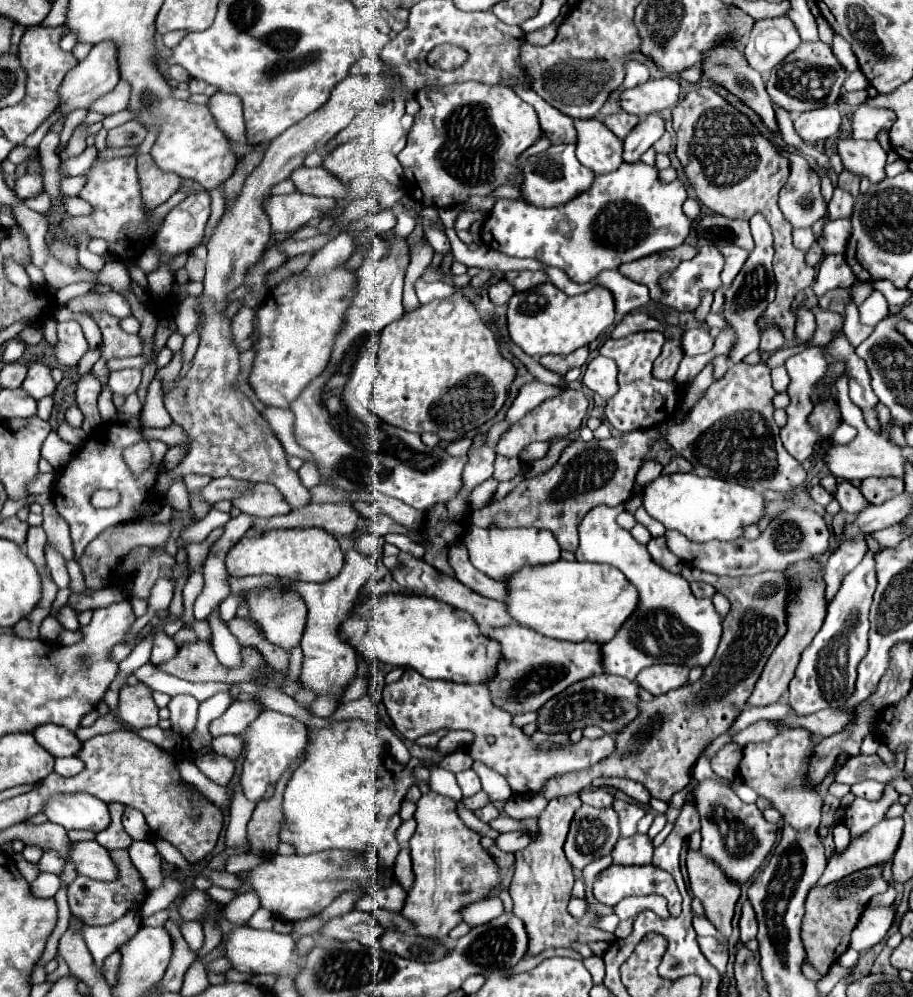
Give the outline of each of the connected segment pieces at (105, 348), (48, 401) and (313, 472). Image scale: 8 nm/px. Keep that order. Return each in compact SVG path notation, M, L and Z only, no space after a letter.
M90 313L98 327L102 329L102 357L108 359L124 359L142 355L144 343L138 335L130 335L122 331L120 321L108 313Z
M53 394L47 397L44 397L40 401L38 401L38 406L37 406L38 409L37 409L36 415L41 419L47 421L49 420L52 414L54 406L55 406L55 402L53 399Z
M317 468L298 469L298 475L306 487L314 487L322 481L322 477Z

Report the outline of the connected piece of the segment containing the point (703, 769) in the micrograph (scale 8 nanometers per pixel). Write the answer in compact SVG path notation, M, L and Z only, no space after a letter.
M704 751L700 753L700 757L698 757L698 763L694 763L694 769L692 769L692 775L694 775L694 779L696 781L700 781L700 779L716 779L722 783L728 783L725 779L719 778L712 769L710 769L710 761L708 761L708 757L704 755Z

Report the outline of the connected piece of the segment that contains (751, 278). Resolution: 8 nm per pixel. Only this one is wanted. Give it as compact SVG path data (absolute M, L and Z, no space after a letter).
M754 215L750 219L750 229L752 229L752 237L754 237L754 249L748 255L744 267L740 269L740 273L734 277L732 285L724 291L726 301L724 301L724 319L732 325L736 337L738 337L738 345L734 347L730 361L738 363L742 361L748 353L758 349L760 343L760 331L756 321L760 319L760 315L766 311L768 303L774 301L776 295L776 281L774 281L774 273L772 273L772 255L774 255L774 247L772 247L772 231L764 219L764 215Z

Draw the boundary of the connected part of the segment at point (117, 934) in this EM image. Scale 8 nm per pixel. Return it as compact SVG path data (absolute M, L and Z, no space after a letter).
M134 907L116 923L110 923L110 925L102 925L102 927L84 925L82 935L98 969L102 969L102 961L110 953L114 953L116 947L124 943L124 939L130 939L138 929L140 929L140 907Z

